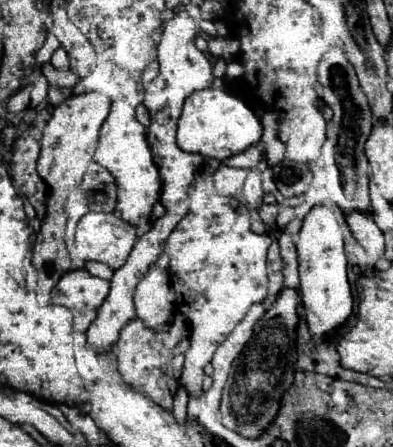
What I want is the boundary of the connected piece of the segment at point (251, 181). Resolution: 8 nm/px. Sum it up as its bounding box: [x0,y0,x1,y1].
[242,170,264,208]

